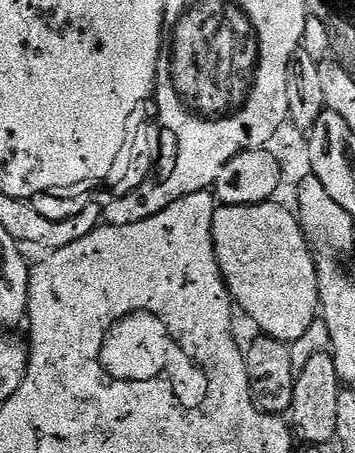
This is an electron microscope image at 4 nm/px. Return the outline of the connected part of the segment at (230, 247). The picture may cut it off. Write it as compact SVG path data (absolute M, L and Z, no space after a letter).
M268 201L266 203L251 204L231 204L229 206L221 205L213 213L213 252L217 254L217 264L221 270L221 278L224 279L226 287L229 289L229 296L234 304L258 327L262 336L278 339L280 343L290 345L296 344L296 339L301 339L309 331L309 326L313 323L313 318L319 315L319 300L317 297L317 265L314 252L311 250L305 235L301 232L301 224L294 212L285 207L280 207L277 201Z

